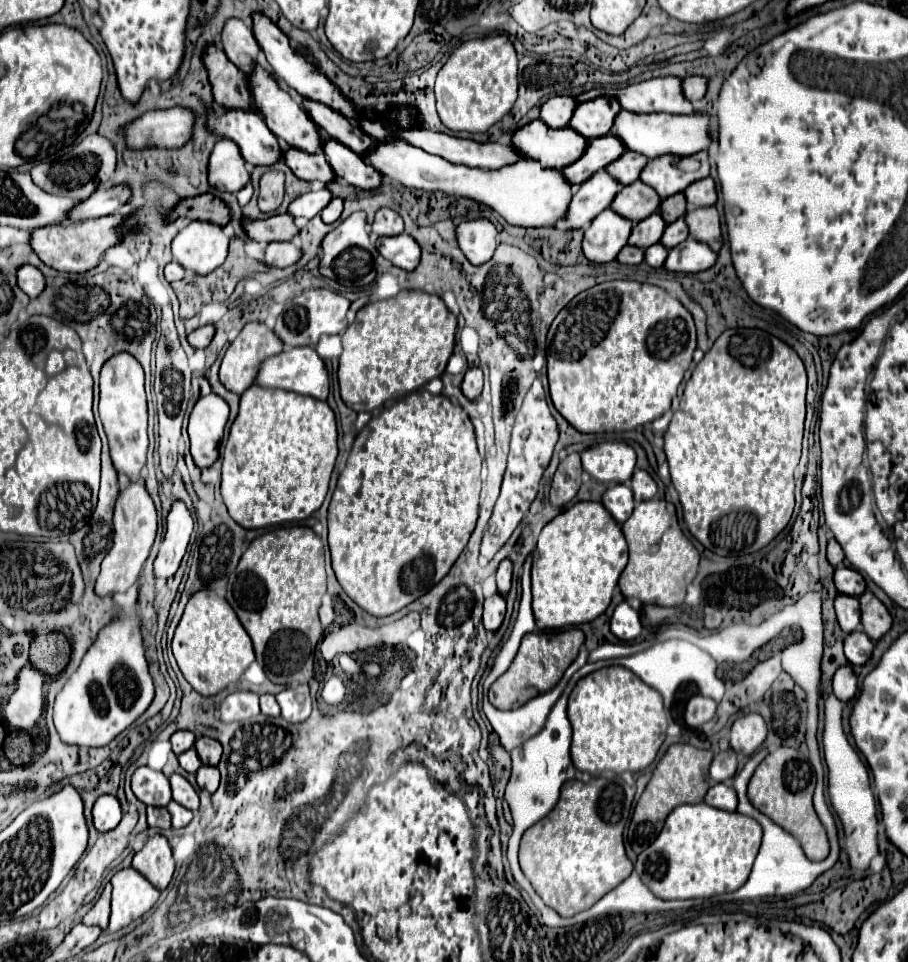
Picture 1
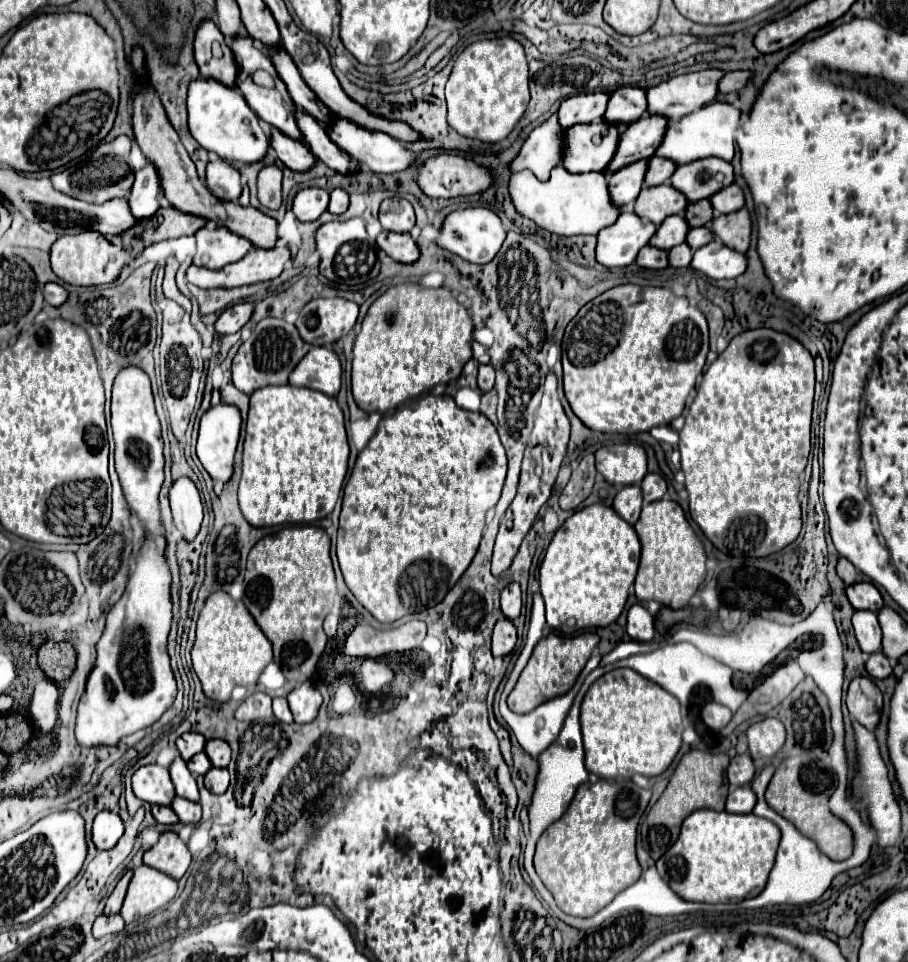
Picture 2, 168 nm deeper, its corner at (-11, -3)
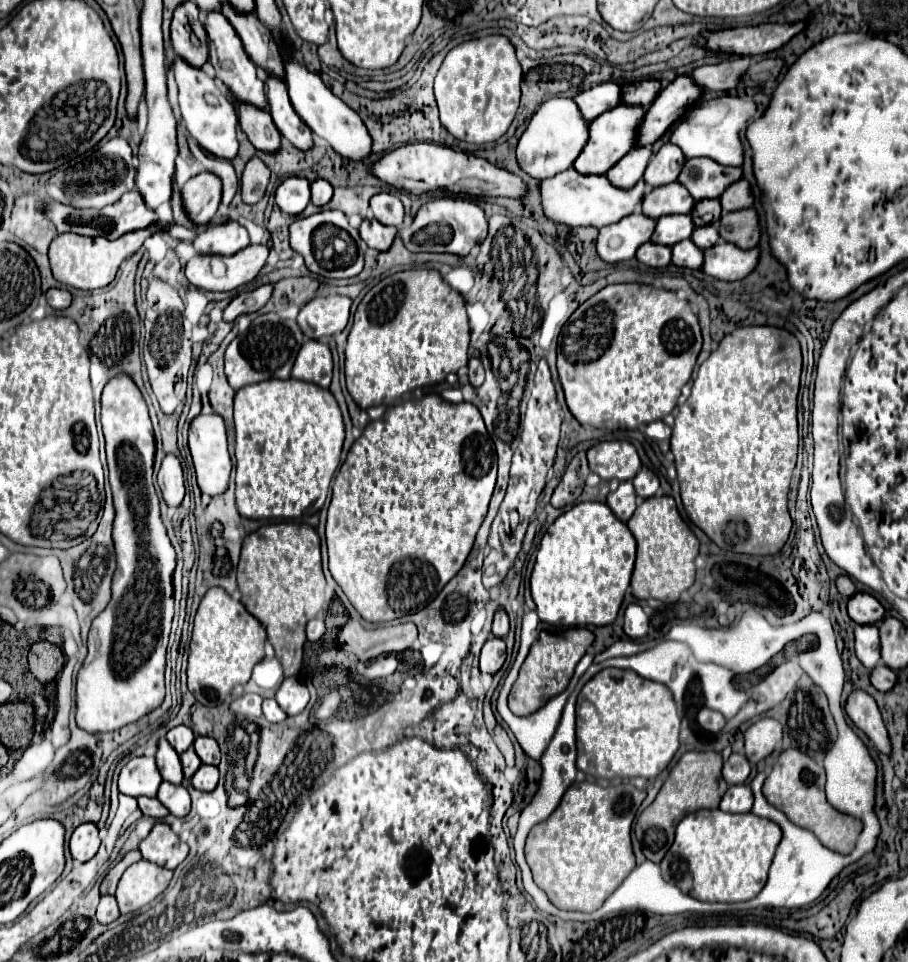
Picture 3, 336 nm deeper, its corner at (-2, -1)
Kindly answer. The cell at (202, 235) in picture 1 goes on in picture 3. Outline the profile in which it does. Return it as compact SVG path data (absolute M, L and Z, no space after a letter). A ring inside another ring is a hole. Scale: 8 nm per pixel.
M234 220L216 226L206 226L194 240L194 246L200 254L222 254L222 256L232 256L238 250L246 248L248 244L250 238L246 228Z

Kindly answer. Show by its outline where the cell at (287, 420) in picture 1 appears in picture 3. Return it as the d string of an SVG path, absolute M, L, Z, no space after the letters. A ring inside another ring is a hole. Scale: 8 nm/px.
M296 378L290 380L266 380L266 382L258 382L254 386L246 386L240 388L236 392L234 398L234 426L236 426L236 506L238 512L244 518L254 518L254 520L262 520L262 518L300 518L304 514L316 514L326 500L328 488L330 488L330 480L335 476L340 466L340 452L342 452L342 442L344 442L344 422L342 422L342 414L338 408L338 402L334 398L334 394L326 388L320 388L316 384L310 382L302 382Z

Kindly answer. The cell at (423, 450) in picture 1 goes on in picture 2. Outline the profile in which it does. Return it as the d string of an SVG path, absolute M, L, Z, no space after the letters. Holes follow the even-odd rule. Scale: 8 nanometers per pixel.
M429 394L429 396L421 398L419 402L405 406L391 416L385 416L379 422L377 434L369 440L369 444L363 448L363 452L359 452L355 468L351 472L351 478L347 480L345 494L343 494L343 510L341 510L341 518L339 518L339 536L337 536L337 558L339 558L339 566L343 572L345 584L353 592L353 596L373 614L373 618L389 624L389 622L395 622L395 620L407 616L407 614L427 610L445 598L445 594L451 590L451 586L455 586L457 580L461 578L461 574L467 570L467 566L471 564L471 560L479 548L483 528L485 528L485 514L489 508L493 508L497 504L497 500L501 496L501 488L505 482L505 470L507 470L505 450L503 450L503 444L501 444L499 434L497 434L495 426L491 424L491 420L487 416L483 416L481 412L469 412L469 410L459 408L451 396Z

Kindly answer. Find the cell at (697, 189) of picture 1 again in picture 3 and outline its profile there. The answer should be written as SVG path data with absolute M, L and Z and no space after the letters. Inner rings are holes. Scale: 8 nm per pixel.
M742 178L738 182L734 182L732 186L726 188L726 192L720 196L720 204L724 208L724 212L734 212L734 210L742 210L742 208L750 208L754 204L754 198L750 194L750 184Z

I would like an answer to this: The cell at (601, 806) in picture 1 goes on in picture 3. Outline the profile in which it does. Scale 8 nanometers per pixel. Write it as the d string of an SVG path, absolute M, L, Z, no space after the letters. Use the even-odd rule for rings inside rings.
M574 782L560 800L558 808L540 824L536 824L526 840L526 862L534 874L534 882L548 894L548 900L562 910L576 912L594 912L604 900L624 882L624 878L636 866L630 828L636 818L636 812L646 798L644 790L638 790L632 784L618 786L598 786L594 782Z

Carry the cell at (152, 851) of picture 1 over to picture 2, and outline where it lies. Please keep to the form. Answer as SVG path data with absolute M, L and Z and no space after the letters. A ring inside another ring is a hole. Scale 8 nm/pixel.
M163 832L159 842L145 852L143 862L151 868L159 868L173 880L181 880L189 868L191 854L175 832Z

